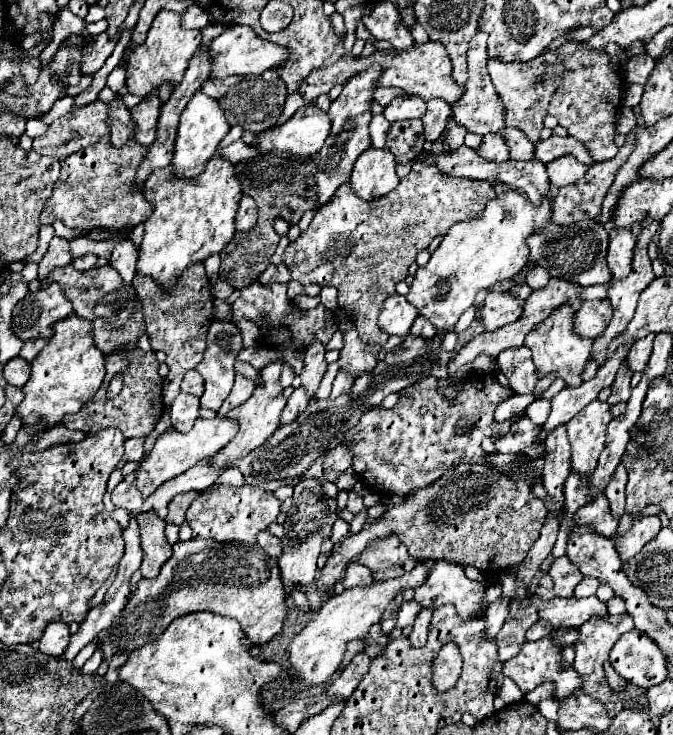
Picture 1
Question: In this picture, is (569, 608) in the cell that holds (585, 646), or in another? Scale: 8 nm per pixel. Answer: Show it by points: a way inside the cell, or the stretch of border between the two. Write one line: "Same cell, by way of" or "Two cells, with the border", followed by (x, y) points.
Two cells, with the border (578, 628), (580, 628), (581, 625), (586, 624), (587, 621), (592, 620), (592, 618), (602, 617), (604, 619), (605, 617), (608, 617), (610, 614)

